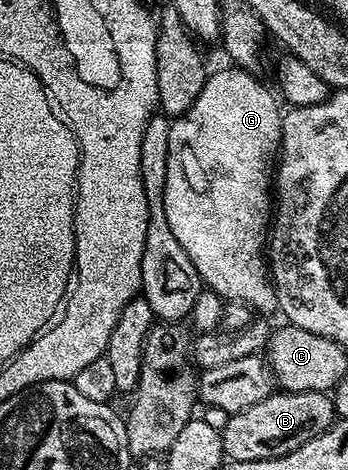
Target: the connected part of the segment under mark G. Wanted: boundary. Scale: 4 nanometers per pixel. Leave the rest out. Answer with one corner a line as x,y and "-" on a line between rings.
228,67
232,69
220,69
207,78
201,94
194,101
193,106
185,111
180,117
172,121
170,135
170,159
166,167
165,187
165,211
166,219
169,220
170,228
174,236
182,245
190,262
194,263
201,281
209,290
217,293
225,302
241,301
248,304
257,314
276,313
276,288
272,286
270,266
266,260
266,242
270,236
270,218
274,213
274,197
270,190
274,185
274,162
277,160
280,151
280,131
282,128
282,109
276,106
278,97
271,88
267,89
258,78
249,70
239,67

